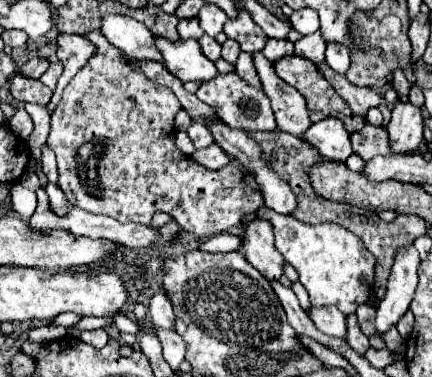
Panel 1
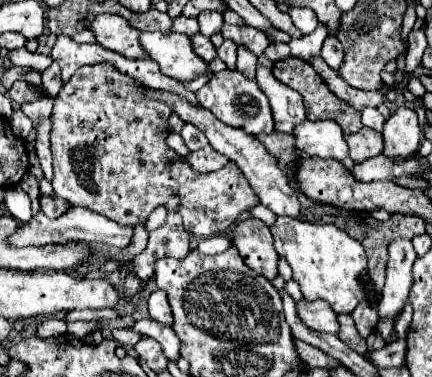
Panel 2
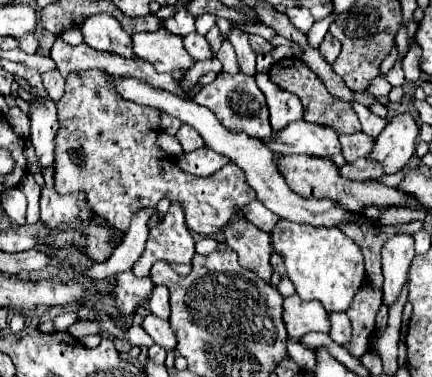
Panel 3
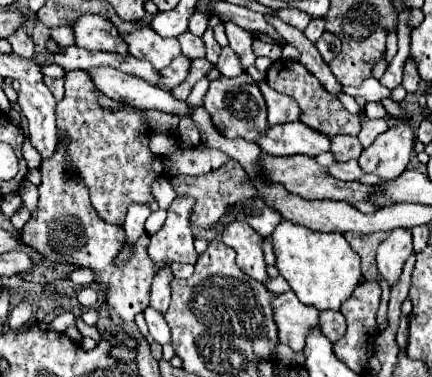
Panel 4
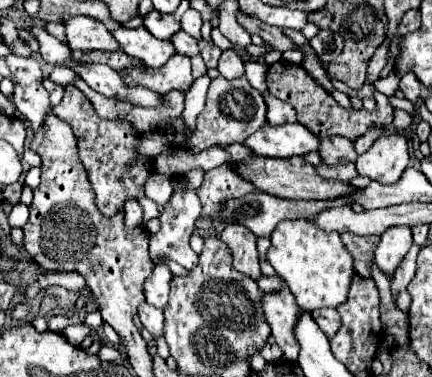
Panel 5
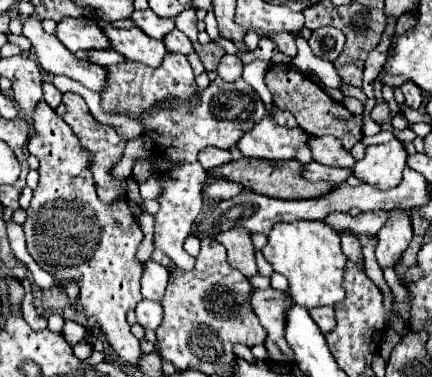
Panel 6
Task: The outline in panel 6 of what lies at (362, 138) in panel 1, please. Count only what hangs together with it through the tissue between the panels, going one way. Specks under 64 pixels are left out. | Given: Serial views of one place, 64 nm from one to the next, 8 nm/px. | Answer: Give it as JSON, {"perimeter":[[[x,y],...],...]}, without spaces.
{"perimeter":[[[308,136],[308,148],[312,152],[312,160],[334,166],[334,168],[352,168],[354,158],[350,152],[340,148],[340,142],[334,136]]]}

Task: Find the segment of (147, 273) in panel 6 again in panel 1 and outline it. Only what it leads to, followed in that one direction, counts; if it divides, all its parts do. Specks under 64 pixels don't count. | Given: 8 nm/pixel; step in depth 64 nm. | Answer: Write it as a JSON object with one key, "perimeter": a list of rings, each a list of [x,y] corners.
{"perimeter":[[[156,292],[150,298],[148,314],[150,314],[154,326],[168,328],[168,330],[174,328],[174,310],[172,310],[172,304],[170,304],[170,300],[168,300],[168,296],[164,292]]]}

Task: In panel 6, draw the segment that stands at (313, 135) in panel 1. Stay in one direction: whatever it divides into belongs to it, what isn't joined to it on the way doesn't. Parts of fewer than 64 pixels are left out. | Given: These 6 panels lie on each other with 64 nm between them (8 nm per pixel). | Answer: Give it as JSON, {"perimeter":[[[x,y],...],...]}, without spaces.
{"perimeter":[[[264,116],[254,124],[250,132],[246,132],[236,148],[246,158],[262,158],[262,160],[290,160],[298,146],[306,146],[308,134],[298,128],[284,128],[276,124],[270,116]]]}

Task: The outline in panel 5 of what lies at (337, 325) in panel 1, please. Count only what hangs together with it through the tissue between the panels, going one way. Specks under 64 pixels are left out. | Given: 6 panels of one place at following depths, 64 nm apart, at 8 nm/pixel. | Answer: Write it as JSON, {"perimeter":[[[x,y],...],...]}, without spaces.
{"perimeter":[[[288,288],[278,292],[266,292],[262,298],[264,320],[272,330],[272,338],[282,348],[284,358],[296,360],[300,348],[296,348],[296,340],[292,340],[292,324],[296,324],[296,312],[302,312]]]}

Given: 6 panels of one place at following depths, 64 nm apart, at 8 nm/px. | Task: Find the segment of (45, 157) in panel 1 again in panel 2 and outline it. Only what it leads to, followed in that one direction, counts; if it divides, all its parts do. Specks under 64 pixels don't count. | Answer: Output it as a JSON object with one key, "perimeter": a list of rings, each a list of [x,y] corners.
{"perimeter":[[[40,118],[36,124],[36,156],[44,170],[44,176],[52,178],[52,154],[50,154],[50,130],[52,118]]]}

